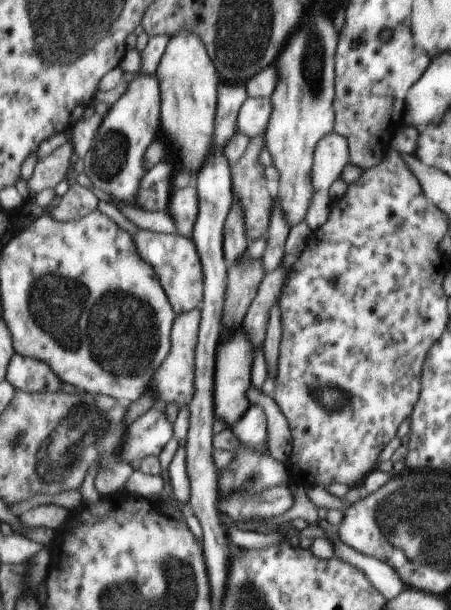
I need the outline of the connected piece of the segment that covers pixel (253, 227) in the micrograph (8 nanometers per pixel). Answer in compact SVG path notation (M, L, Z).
M248 138L248 146L242 157L231 166L232 193L236 196L242 216L244 232L249 243L262 238L271 218L272 198L266 190L262 165L258 164L258 150L264 144L255 144Z

